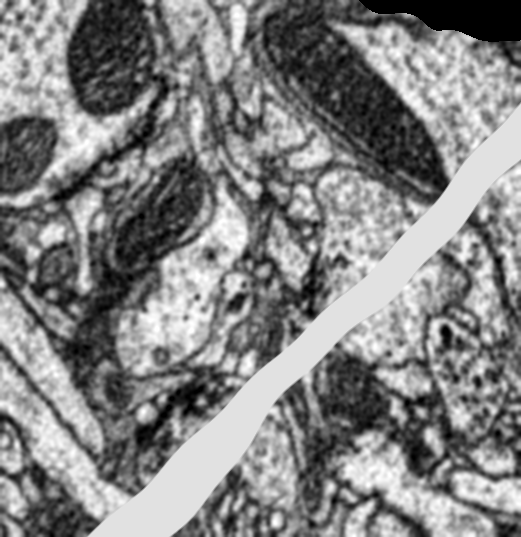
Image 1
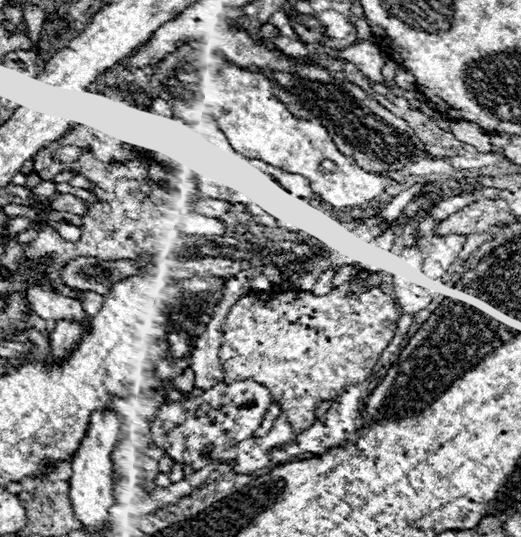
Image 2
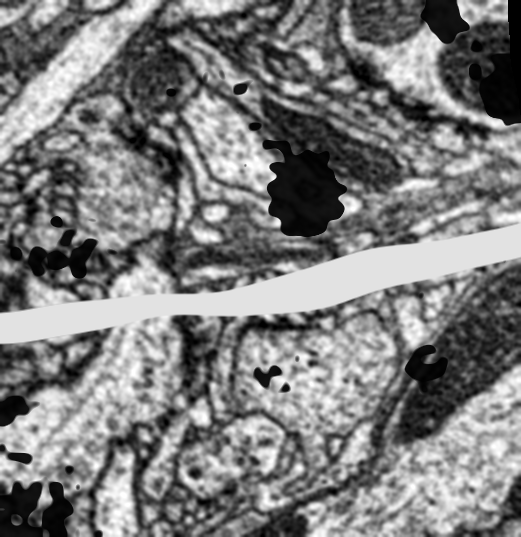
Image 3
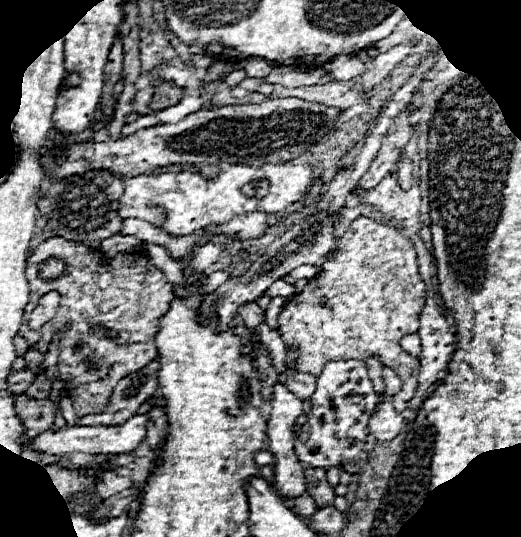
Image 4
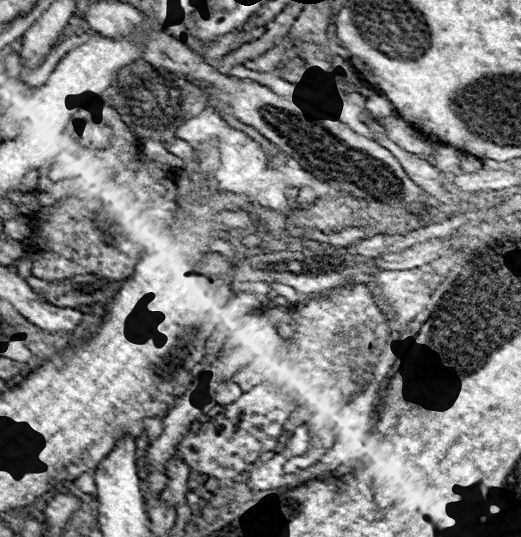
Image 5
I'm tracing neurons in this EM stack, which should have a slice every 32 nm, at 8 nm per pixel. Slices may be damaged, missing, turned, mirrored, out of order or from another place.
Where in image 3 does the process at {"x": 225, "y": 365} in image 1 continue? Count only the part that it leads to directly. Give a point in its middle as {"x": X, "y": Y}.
{"x": 211, "y": 215}

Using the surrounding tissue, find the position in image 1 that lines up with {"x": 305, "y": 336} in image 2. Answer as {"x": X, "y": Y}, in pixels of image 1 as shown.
{"x": 356, "y": 255}

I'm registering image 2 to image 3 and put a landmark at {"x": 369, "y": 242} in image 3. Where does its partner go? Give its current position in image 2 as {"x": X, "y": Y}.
{"x": 384, "y": 227}

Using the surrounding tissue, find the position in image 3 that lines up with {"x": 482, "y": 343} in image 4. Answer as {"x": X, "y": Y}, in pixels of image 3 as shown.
{"x": 390, "y": 478}

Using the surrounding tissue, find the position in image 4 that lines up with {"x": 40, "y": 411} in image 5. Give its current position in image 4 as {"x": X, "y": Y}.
{"x": 170, "y": 517}

